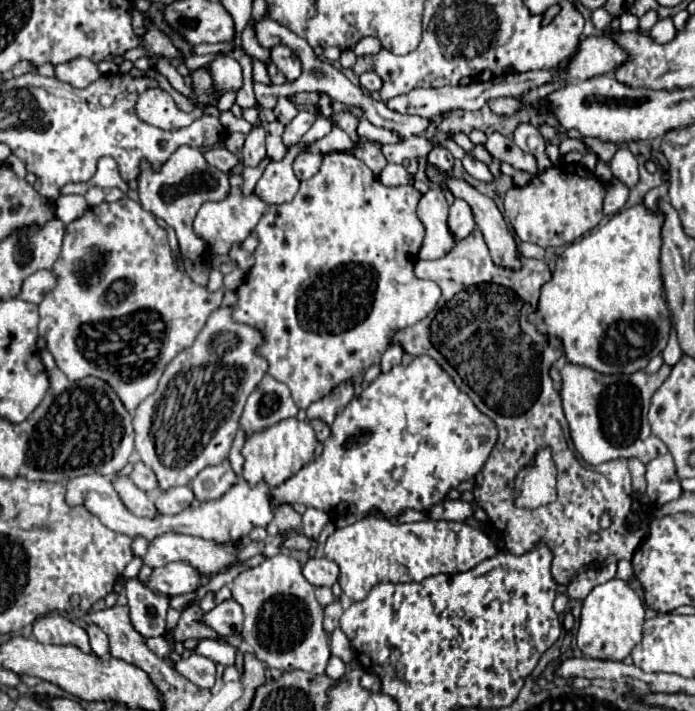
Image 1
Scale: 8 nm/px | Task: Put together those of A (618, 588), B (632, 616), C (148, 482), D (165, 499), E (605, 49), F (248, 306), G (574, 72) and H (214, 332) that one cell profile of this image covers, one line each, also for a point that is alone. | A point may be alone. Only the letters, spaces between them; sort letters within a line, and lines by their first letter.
A B
C
D
E G
F
H

